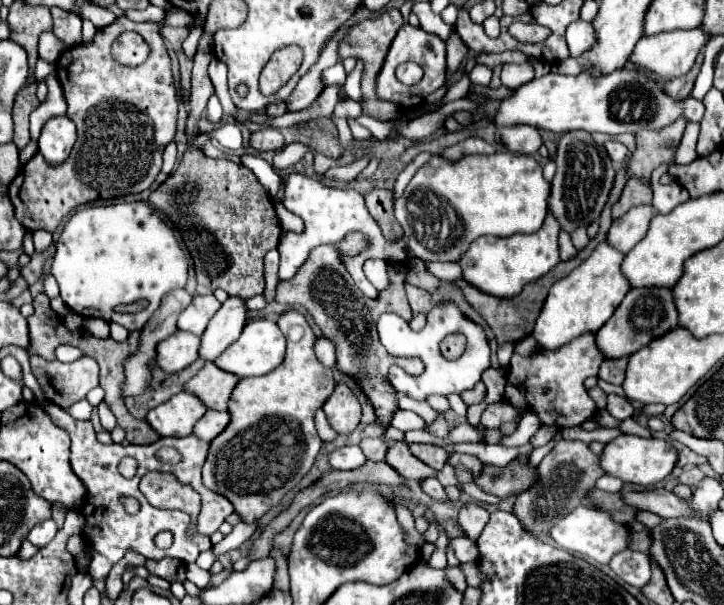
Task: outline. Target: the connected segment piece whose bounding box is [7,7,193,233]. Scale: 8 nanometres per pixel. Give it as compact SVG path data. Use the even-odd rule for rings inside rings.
M176 7L165 11L165 19L161 23L153 23L153 21L133 23L127 17L117 17L111 25L97 29L93 41L73 45L59 55L55 63L55 73L57 73L57 79L63 87L63 93L69 105L67 115L77 125L77 143L71 155L67 157L67 161L57 167L49 167L45 159L39 153L35 153L33 159L29 159L19 171L19 175L11 181L7 195L15 207L15 217L21 221L21 225L27 231L45 229L49 233L55 233L63 217L77 205L83 205L95 199L115 199L121 195L141 193L151 187L157 173L161 171L163 147L165 143L173 141L177 109L179 109L179 95L177 95L177 87L175 87L175 79L171 71L171 57L165 49L161 29L167 26L187 27L192 23L193 18ZM129 29L141 33L145 41L153 47L153 55L139 67L123 67L111 57L111 43L115 41L119 33L129 31Z

